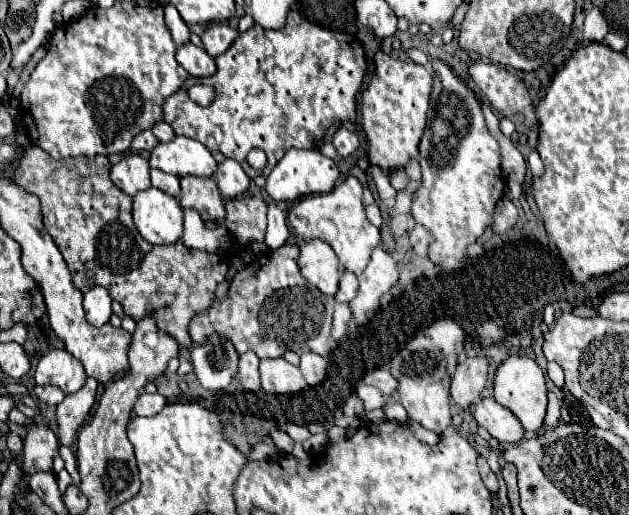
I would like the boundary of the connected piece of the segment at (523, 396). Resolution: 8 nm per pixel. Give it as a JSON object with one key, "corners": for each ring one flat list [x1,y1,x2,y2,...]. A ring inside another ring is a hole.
{"corners":[[522,351,512,353,496,369,494,399,498,403,502,403,504,407,508,407,520,419,520,423,526,431,542,429,544,415,546,415,546,393,548,393,548,389,546,389,546,381,544,381,544,371,530,355,526,355]]}

